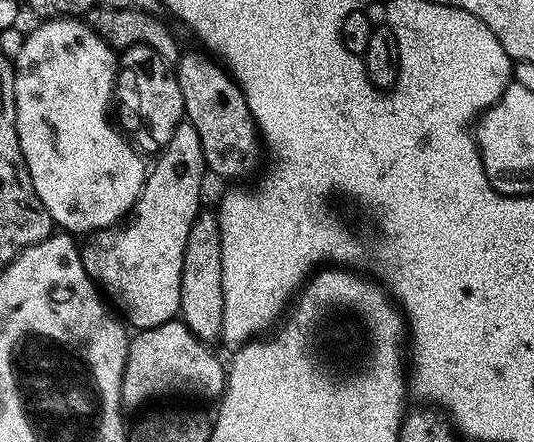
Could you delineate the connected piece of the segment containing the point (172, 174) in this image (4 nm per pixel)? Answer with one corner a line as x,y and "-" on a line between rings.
184,121
176,129
176,133
172,133
172,141
168,141
168,145
162,148
157,159
158,164
155,167
153,164
152,170
147,174
146,183
129,215
115,226
93,232
87,238
90,240
86,244
83,242
80,247
82,263
87,273
107,296
110,294
122,306
123,313
130,318
129,326
134,326
134,329
168,323
179,314
182,306
180,277
184,245
188,241
188,229
192,229
192,221
200,210
198,198
202,195
202,174
207,174
208,171
198,127
190,124
190,121

